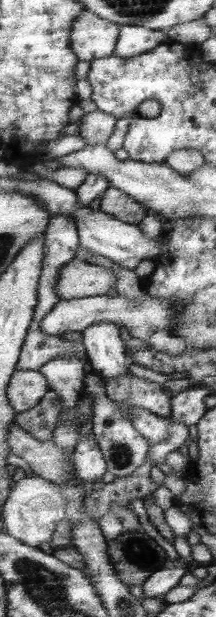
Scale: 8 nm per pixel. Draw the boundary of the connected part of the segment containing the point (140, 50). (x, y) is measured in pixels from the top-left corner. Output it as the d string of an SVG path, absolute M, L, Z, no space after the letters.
M122 25L115 55L121 58L139 56L169 40L171 38L167 30L157 31L141 25Z

